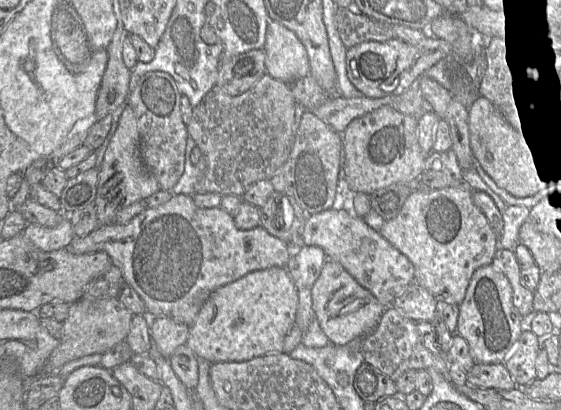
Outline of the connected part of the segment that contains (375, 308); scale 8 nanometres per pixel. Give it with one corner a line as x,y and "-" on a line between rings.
328,258
312,287
312,307
315,318
330,344
336,346
346,345
357,337
365,337
369,334
378,325
386,308
340,263

